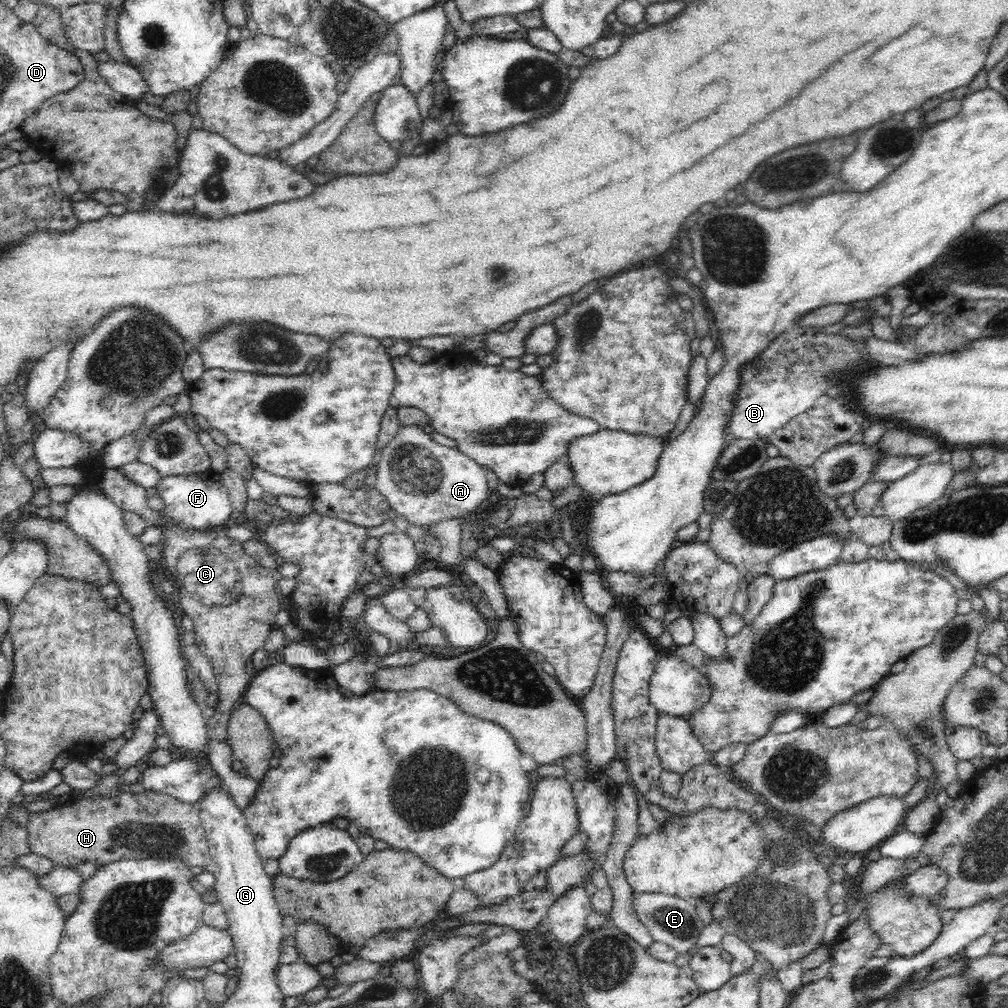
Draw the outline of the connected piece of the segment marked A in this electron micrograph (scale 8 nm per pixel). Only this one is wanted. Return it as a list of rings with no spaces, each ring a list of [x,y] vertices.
[[[406,426],[386,444],[375,469],[375,489],[380,491],[398,516],[425,529],[448,518],[468,519],[489,498],[486,472],[463,452],[440,445],[422,427]]]

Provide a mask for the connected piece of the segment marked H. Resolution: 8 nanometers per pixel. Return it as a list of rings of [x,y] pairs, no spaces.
[[[122,791],[110,797],[70,800],[48,811],[30,813],[26,826],[27,841],[30,852],[48,857],[56,866],[76,867],[82,861],[91,861],[99,867],[122,859],[142,860],[160,857],[179,858],[190,866],[210,870],[212,859],[199,814],[200,807],[197,803],[180,802],[169,794],[158,794],[152,791],[134,794],[130,791]]]

